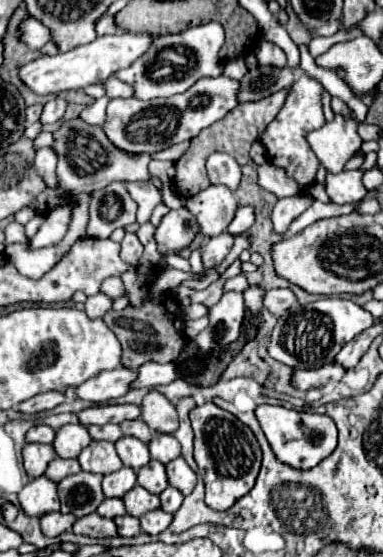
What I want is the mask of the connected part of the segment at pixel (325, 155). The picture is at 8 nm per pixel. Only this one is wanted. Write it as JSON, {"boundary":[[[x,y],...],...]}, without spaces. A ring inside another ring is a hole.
{"boundary":[[[335,115],[331,123],[307,135],[311,149],[329,173],[341,173],[345,163],[361,149],[361,137],[357,135],[357,123]]]}

